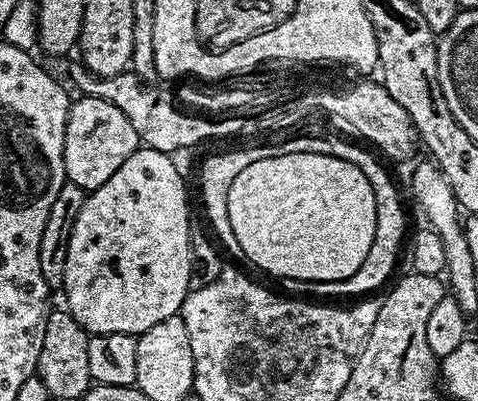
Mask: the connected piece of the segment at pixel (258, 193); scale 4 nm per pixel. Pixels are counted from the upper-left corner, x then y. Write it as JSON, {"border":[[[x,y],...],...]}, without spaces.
{"border":[[[282,153],[242,167],[226,207],[244,258],[294,282],[339,282],[352,276],[376,236],[376,200],[368,176],[331,154]]]}

